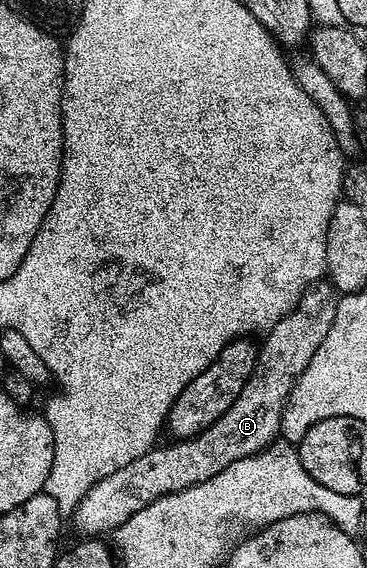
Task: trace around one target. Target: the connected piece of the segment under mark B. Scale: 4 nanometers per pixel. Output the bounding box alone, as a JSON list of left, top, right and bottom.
[72,281,340,536]

